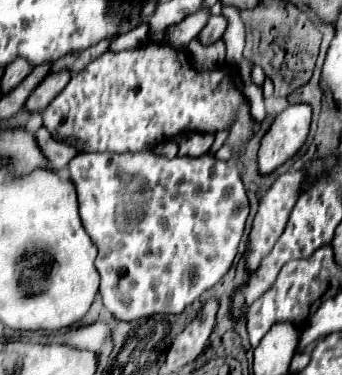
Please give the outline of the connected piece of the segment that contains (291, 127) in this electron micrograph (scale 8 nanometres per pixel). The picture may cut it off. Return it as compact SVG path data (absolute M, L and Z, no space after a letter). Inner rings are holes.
M295 103L275 117L261 141L259 173L271 173L303 147L311 127L311 113L309 103Z

